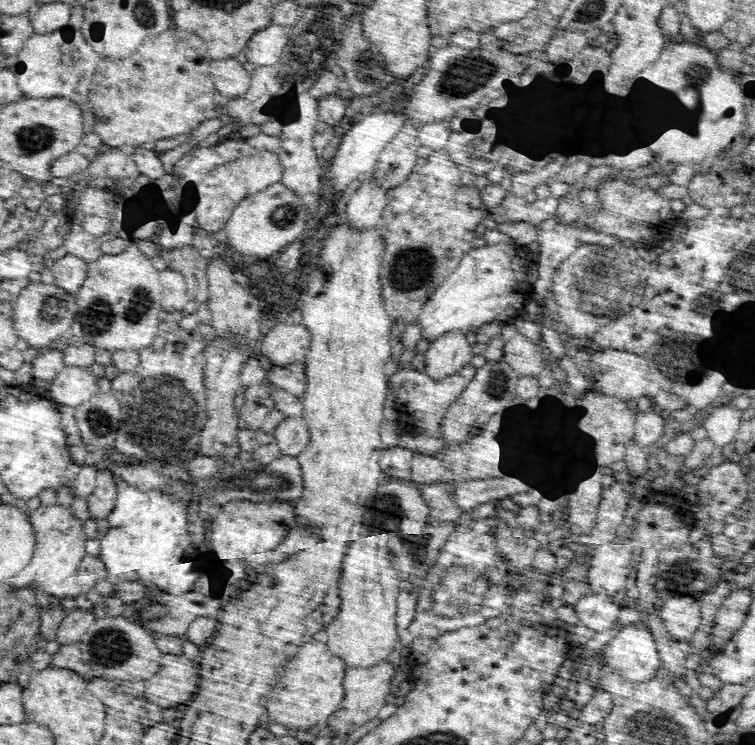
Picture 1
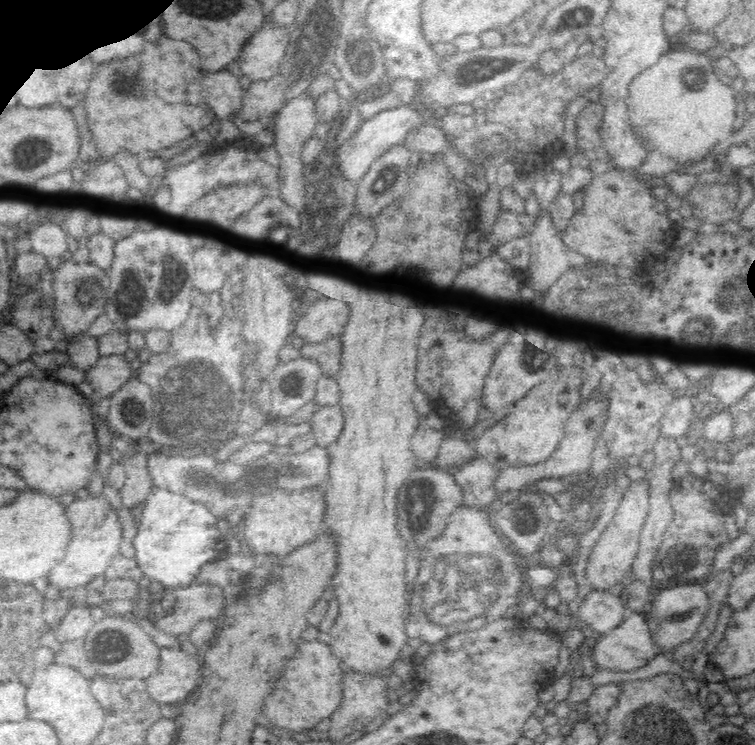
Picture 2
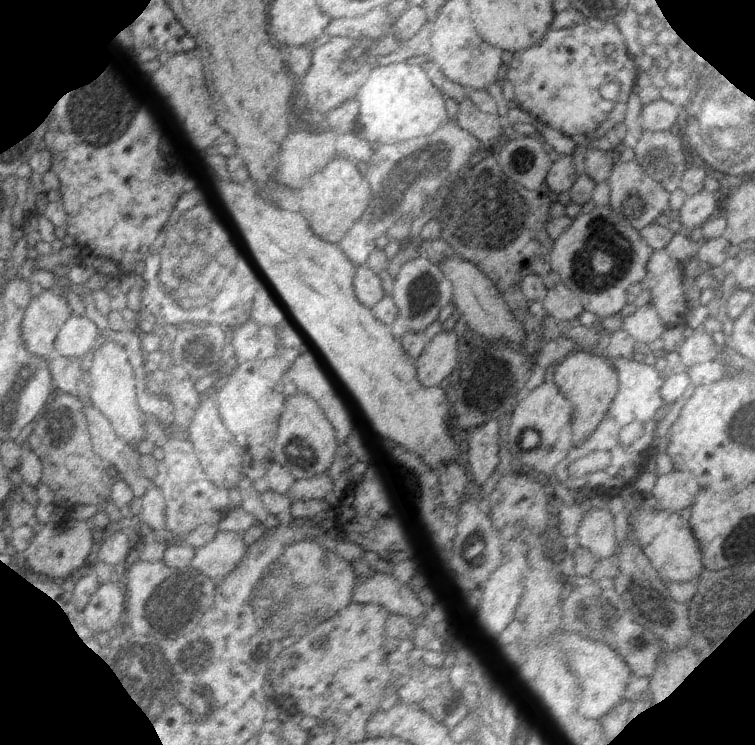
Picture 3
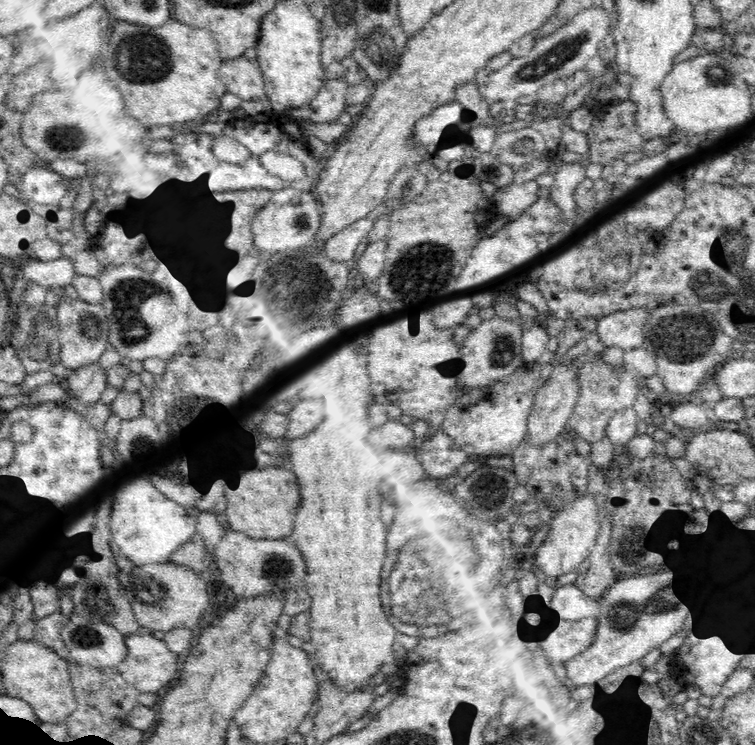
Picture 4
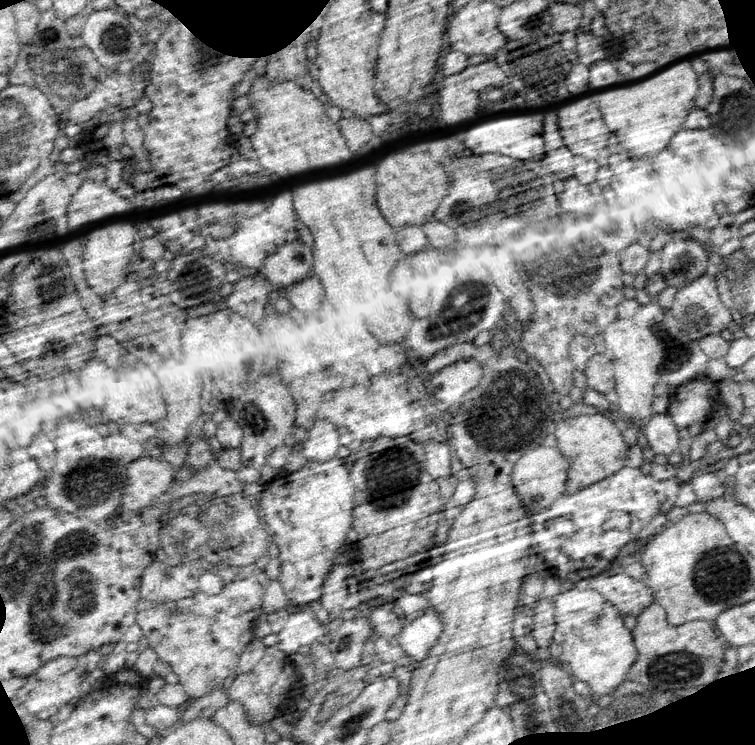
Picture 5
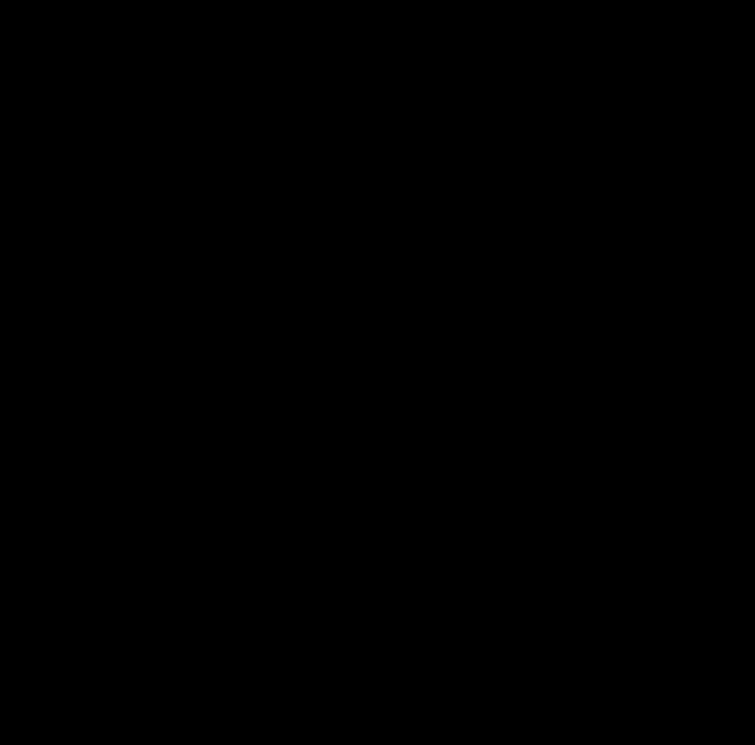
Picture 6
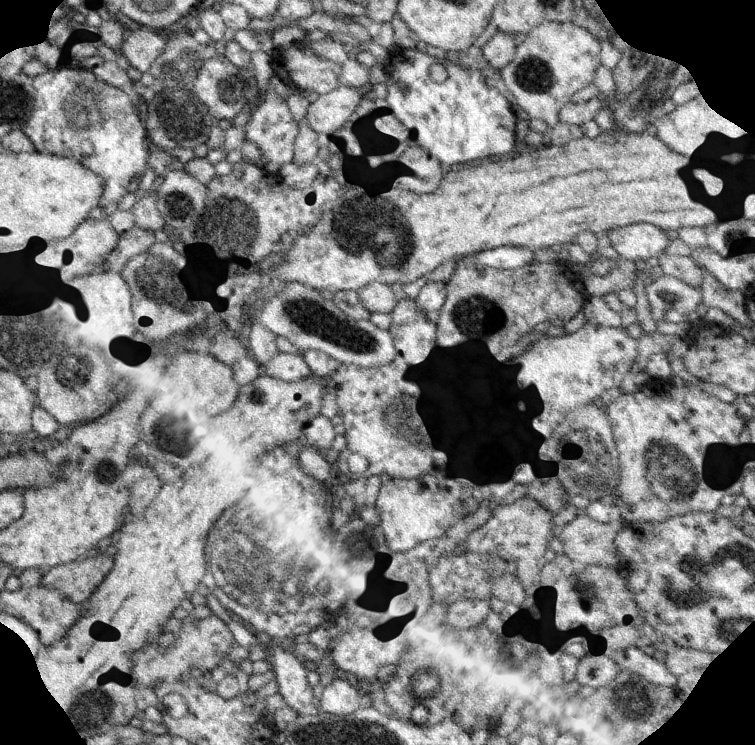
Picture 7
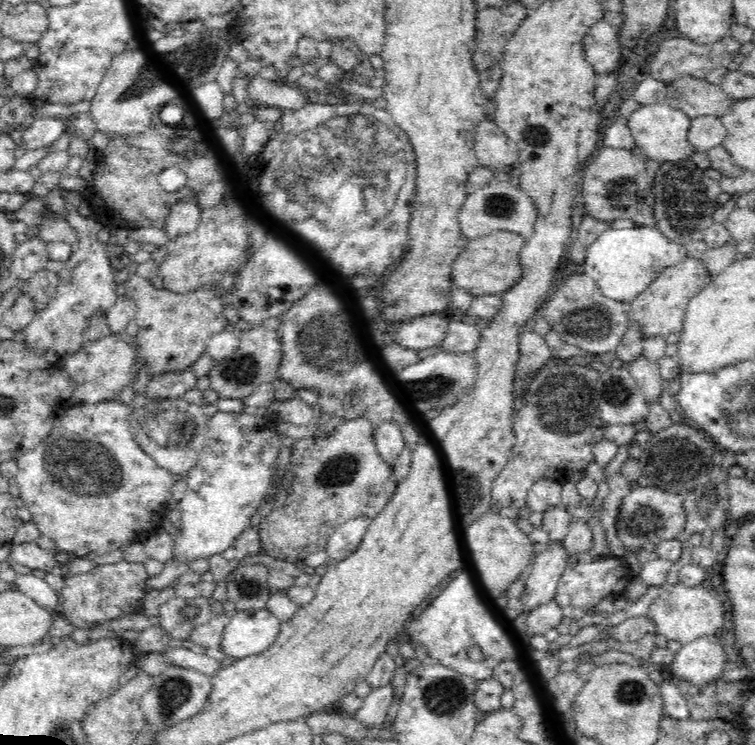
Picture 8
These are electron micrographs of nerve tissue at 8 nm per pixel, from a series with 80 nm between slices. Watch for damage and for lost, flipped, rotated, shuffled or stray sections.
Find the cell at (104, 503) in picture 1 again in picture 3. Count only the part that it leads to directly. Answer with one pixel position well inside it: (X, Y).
(486, 127)

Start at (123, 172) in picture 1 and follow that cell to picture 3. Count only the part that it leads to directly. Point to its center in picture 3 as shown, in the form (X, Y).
(699, 346)

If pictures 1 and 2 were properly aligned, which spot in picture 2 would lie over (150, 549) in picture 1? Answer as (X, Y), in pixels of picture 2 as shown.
(181, 546)

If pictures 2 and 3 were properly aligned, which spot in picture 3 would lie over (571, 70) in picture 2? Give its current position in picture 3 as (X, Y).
(484, 709)

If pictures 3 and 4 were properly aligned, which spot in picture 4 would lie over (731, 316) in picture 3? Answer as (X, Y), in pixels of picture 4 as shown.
(93, 169)

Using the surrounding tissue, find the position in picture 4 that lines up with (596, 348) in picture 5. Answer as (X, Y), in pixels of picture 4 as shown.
(197, 332)

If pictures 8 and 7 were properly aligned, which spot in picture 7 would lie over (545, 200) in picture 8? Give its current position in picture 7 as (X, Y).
(136, 412)

